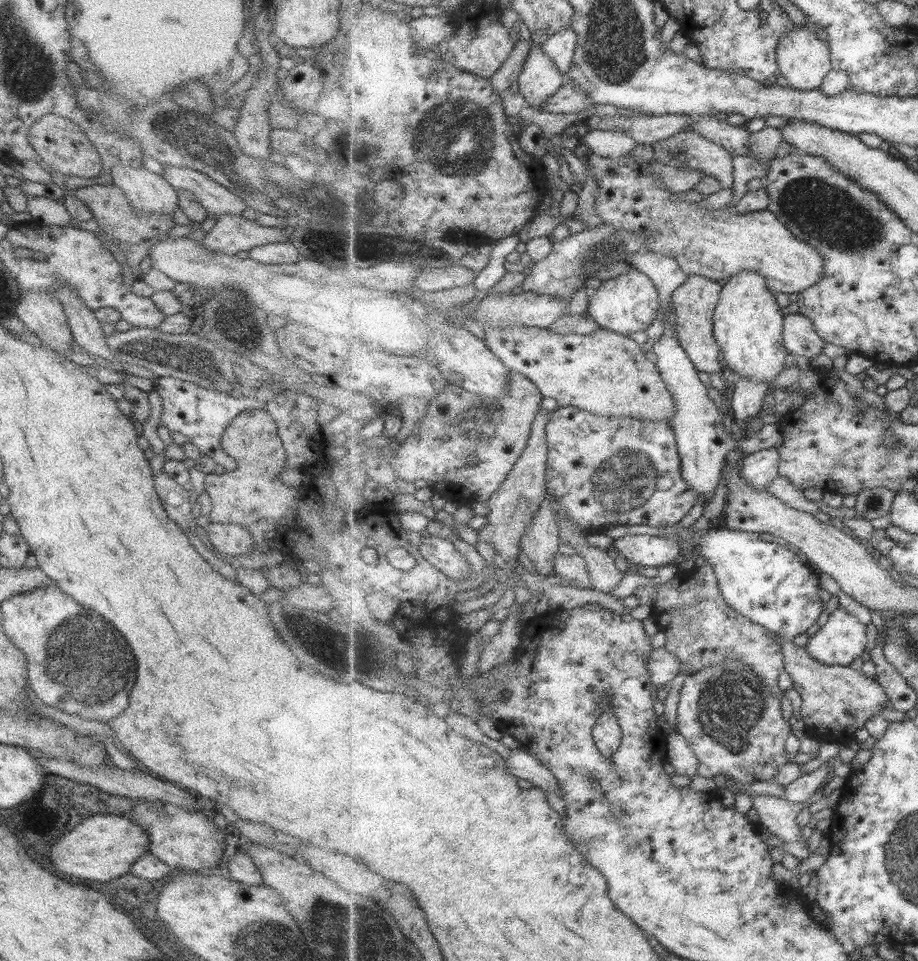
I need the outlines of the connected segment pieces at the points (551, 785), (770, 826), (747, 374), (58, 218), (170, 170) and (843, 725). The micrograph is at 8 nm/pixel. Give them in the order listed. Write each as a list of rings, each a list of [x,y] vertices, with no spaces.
[[[525,748],[512,749],[506,767],[508,772],[517,778],[528,780],[534,787],[560,794],[562,786],[558,784],[554,774],[543,763],[533,758]]]
[[[821,790],[820,792],[816,792],[815,794],[813,794],[813,796],[811,796],[811,798],[809,798],[809,800],[807,800],[807,802],[797,803],[797,802],[791,802],[787,798],[778,798],[778,797],[775,797],[775,796],[768,796],[768,795],[757,795],[754,798],[753,807],[758,812],[758,816],[759,816],[758,826],[760,828],[765,828],[767,831],[770,831],[773,835],[776,835],[778,838],[782,839],[784,842],[804,842],[804,843],[807,843],[807,845],[809,845],[809,849],[811,849],[810,848],[810,844],[809,844],[809,838],[807,839],[807,841],[804,841],[801,838],[801,834],[803,834],[803,832],[801,832],[801,827],[799,827],[799,824],[797,824],[797,816],[800,815],[800,812],[803,810],[803,808],[808,807],[811,803],[813,803],[816,800],[820,799],[822,796],[823,796],[823,790]]]
[[[744,270],[724,282],[722,297],[714,314],[714,335],[722,348],[726,365],[740,378],[751,378],[759,383],[771,384],[790,357],[784,340],[784,318],[781,306],[775,300],[764,276]]]
[[[42,196],[28,198],[26,210],[30,213],[32,221],[40,221],[47,226],[73,227],[76,222],[63,204],[58,204],[51,198]]]
[[[164,164],[161,175],[173,189],[186,190],[195,196],[207,211],[207,219],[213,215],[239,215],[245,210],[246,205],[238,196],[198,170]]]
[[[776,635],[776,640],[782,644],[785,671],[794,682],[793,688],[802,698],[801,717],[805,722],[806,733],[813,739],[823,742],[851,740],[871,716],[877,716],[887,704],[890,705],[876,677],[865,677],[860,669],[853,670],[849,666],[827,666],[811,657],[806,646],[796,646],[791,640],[779,635]]]

